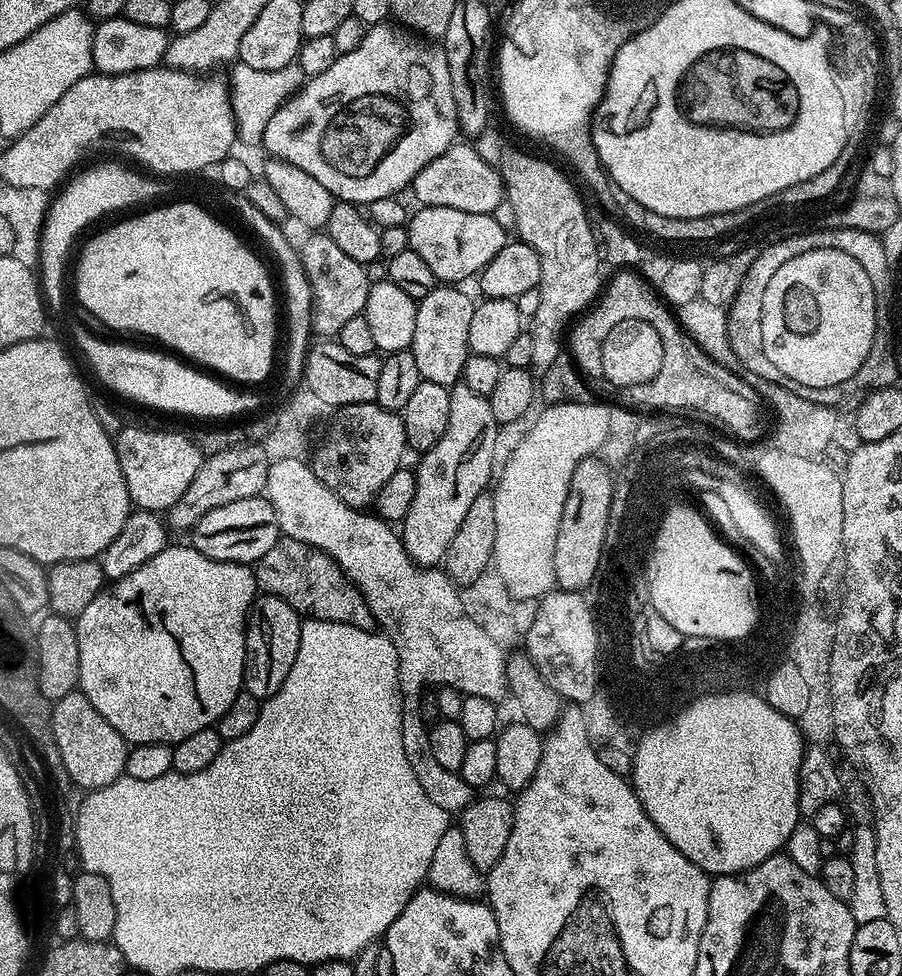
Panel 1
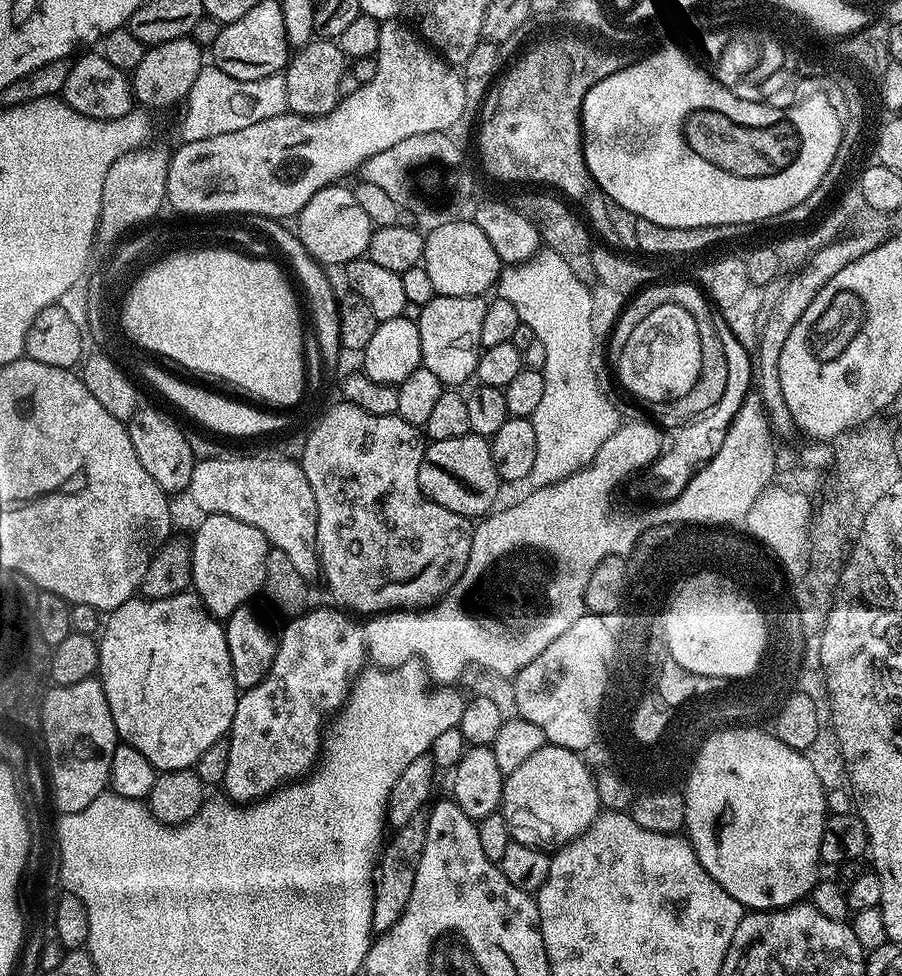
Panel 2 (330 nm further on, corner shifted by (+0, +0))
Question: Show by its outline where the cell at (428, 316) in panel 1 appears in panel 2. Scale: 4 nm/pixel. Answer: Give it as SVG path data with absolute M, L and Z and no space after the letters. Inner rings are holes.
M435 296L419 309L420 363L430 374L435 374L445 386L464 386L476 374L476 363L481 354L482 318L486 318L488 300L484 296Z

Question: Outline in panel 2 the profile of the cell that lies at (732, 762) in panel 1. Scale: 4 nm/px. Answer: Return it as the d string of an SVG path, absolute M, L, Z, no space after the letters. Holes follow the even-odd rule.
M742 726L734 734L715 737L706 745L704 752L698 758L696 773L690 777L689 783L692 812L685 823L685 829L687 834L696 836L696 845L692 849L698 854L698 862L702 862L702 866L710 874L710 878L714 878L714 882L718 882L718 886L722 886L722 890L726 890L726 894L730 894L748 910L789 908L792 904L801 903L811 893L818 879L816 871L822 868L820 858L822 830L824 821L830 812L825 800L825 788L818 778L818 774L814 772L814 767L807 761L805 753L799 748L786 746L786 742L782 742L771 731L766 731L763 727L752 729Z

